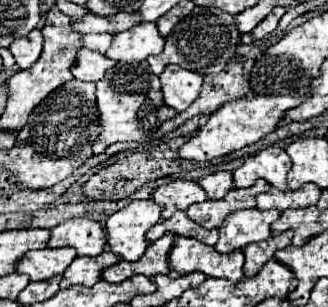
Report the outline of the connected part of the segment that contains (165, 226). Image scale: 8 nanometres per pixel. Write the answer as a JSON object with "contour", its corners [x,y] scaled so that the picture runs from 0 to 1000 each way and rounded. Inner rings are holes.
{"contour":[[[537,691],[524,710],[470,730],[470,736],[445,756],[445,775],[451,775],[457,788],[470,788],[470,782],[482,782],[488,769],[500,769],[506,756],[524,756],[524,762],[537,762],[537,769],[579,769],[579,775],[598,775],[598,782],[610,782],[610,788],[622,788],[622,795],[640,795],[640,801],[652,801],[659,782],[665,782],[665,749],[628,749],[622,736],[585,723],[585,717],[567,704],[567,691]]]}

